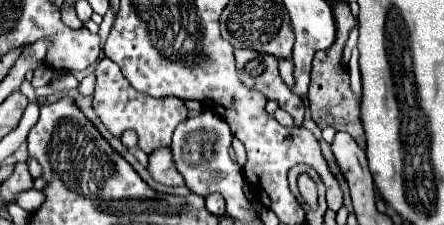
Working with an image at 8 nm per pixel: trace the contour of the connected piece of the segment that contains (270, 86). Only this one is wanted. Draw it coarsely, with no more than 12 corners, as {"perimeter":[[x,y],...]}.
{"perimeter":[[236,50],[238,78],[278,100],[296,126],[304,104],[280,78],[278,60],[254,50]]}

